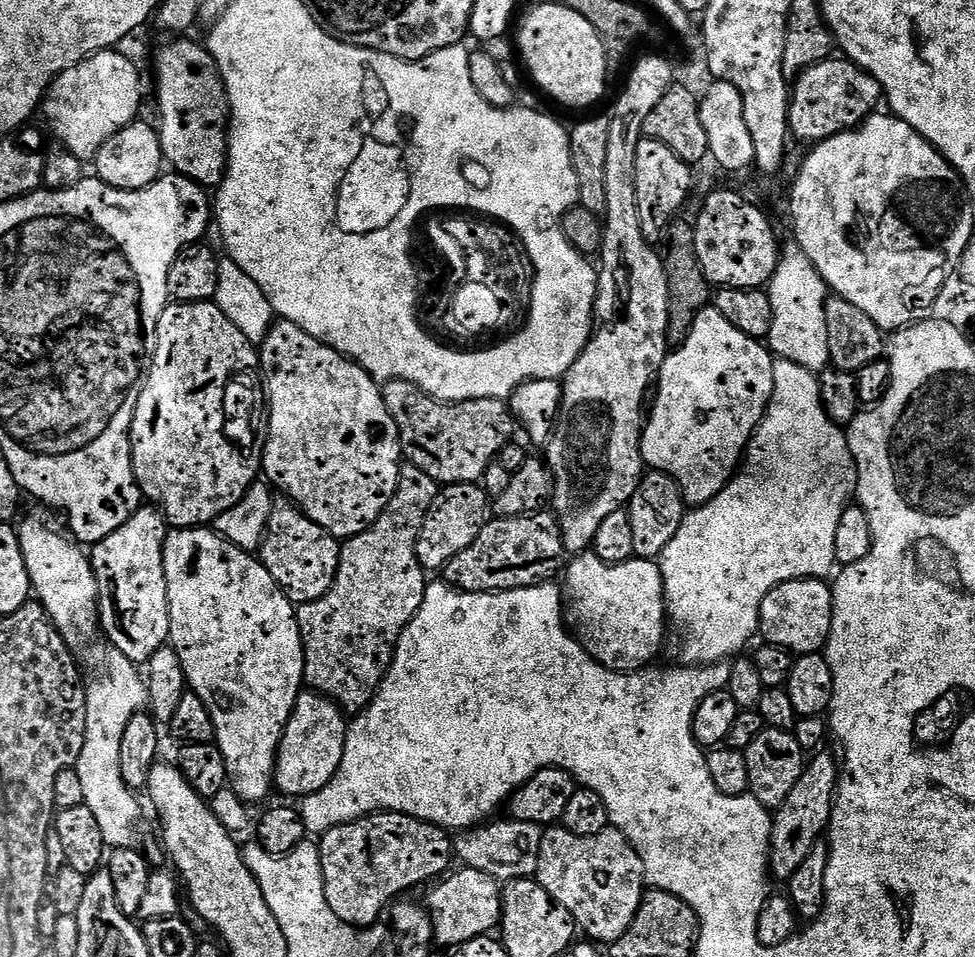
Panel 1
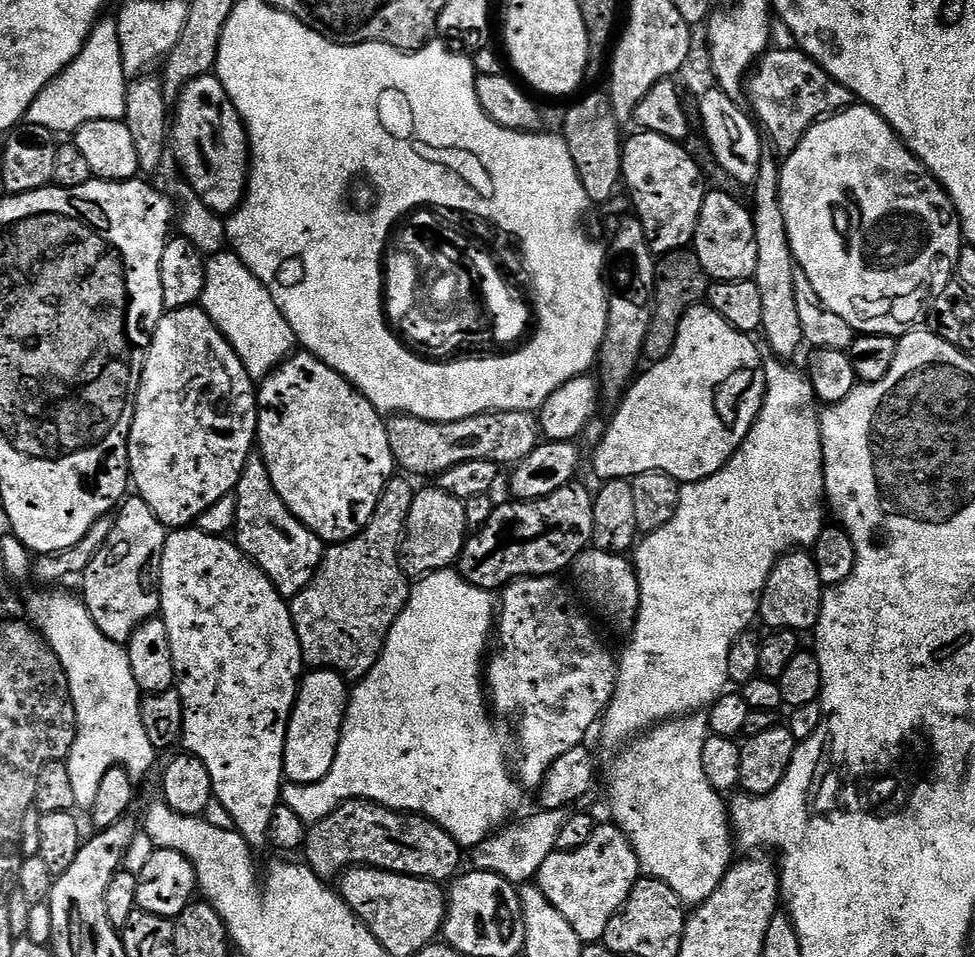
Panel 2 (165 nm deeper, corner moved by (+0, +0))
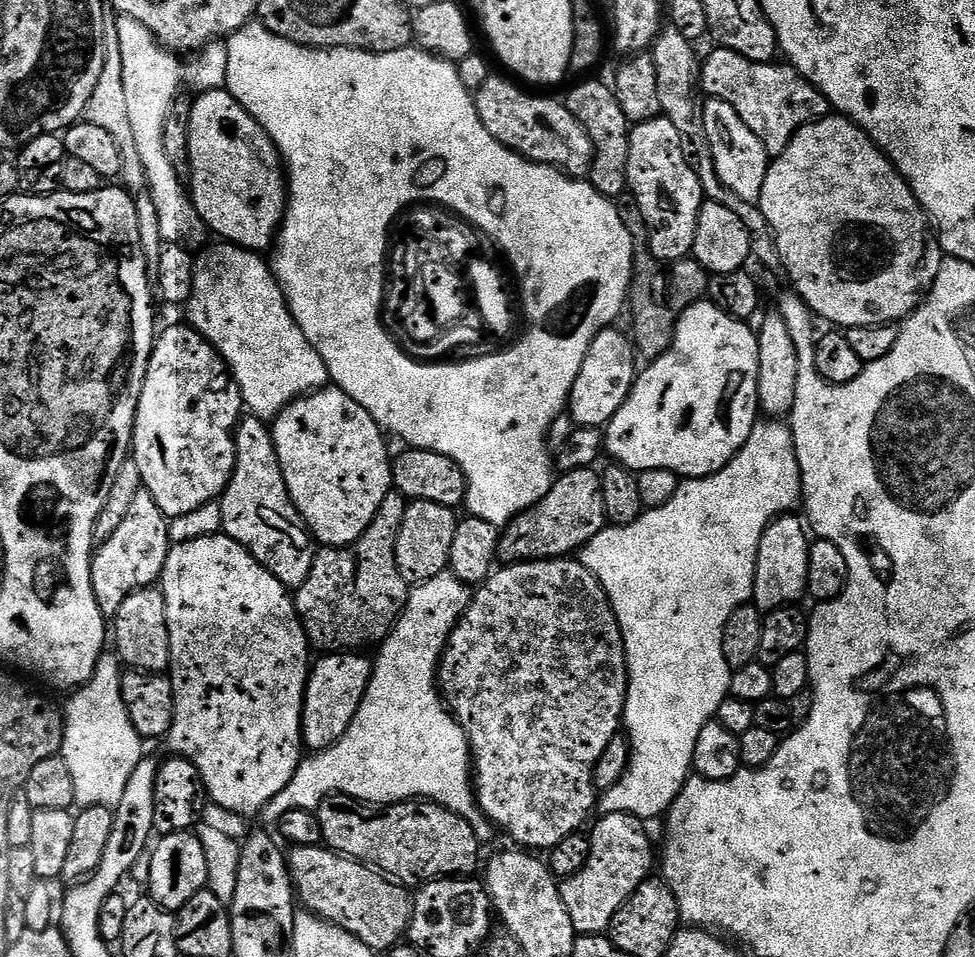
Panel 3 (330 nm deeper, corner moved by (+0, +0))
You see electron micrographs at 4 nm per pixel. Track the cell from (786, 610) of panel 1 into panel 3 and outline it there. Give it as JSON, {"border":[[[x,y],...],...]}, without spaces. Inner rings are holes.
{"border":[[[796,514],[777,516],[762,534],[762,542],[758,546],[751,599],[751,603],[755,604],[761,613],[767,614],[779,608],[795,605],[800,599],[805,599],[808,591],[810,536],[806,531],[805,521],[797,516]]]}

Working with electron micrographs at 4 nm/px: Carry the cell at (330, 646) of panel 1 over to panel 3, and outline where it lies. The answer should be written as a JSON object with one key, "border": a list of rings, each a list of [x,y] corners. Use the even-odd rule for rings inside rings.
{"border":[[[390,491],[382,498],[382,506],[378,506],[378,514],[370,522],[370,526],[353,544],[344,548],[321,547],[310,570],[310,578],[295,589],[294,599],[296,612],[300,616],[300,625],[308,635],[308,643],[313,649],[321,648],[324,654],[345,650],[364,650],[367,644],[379,645],[392,632],[396,620],[403,612],[410,585],[398,574],[396,547],[398,546],[398,530],[402,530],[402,518],[406,518],[409,501],[402,493]]]}

